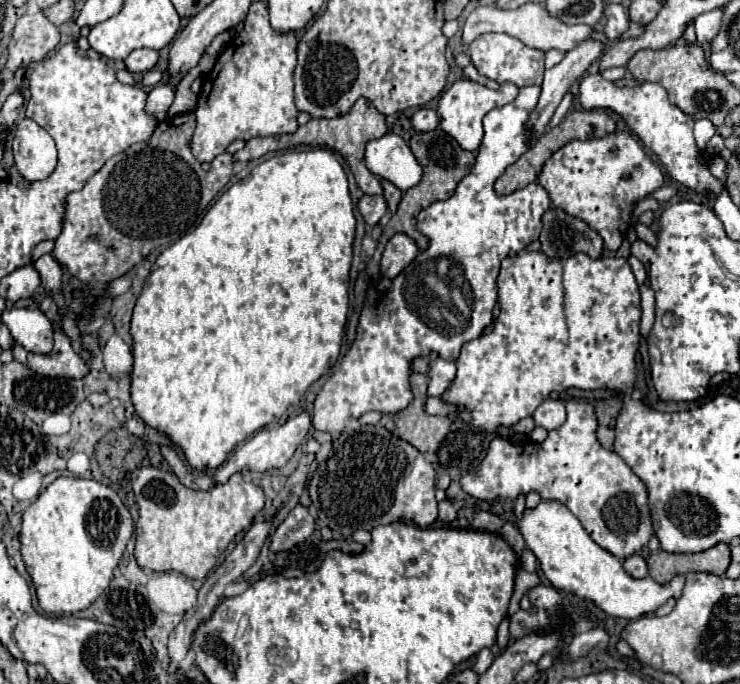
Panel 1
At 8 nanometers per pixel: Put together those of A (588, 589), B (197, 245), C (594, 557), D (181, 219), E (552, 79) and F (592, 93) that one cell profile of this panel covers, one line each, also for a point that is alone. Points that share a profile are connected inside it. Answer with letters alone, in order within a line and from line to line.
A C
B
D
E
F

